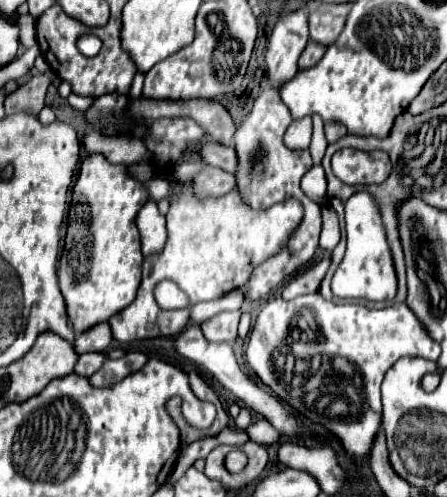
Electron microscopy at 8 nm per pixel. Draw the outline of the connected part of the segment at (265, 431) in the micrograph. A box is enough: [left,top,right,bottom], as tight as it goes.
[245,419,281,447]

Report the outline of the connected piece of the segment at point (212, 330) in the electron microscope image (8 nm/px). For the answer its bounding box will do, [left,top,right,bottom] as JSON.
[201,311,241,341]

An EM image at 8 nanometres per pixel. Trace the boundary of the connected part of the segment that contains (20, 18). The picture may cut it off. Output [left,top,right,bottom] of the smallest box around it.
[15,15,35,47]

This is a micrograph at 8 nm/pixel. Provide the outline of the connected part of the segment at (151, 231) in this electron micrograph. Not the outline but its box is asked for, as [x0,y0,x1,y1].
[137,199,165,255]

